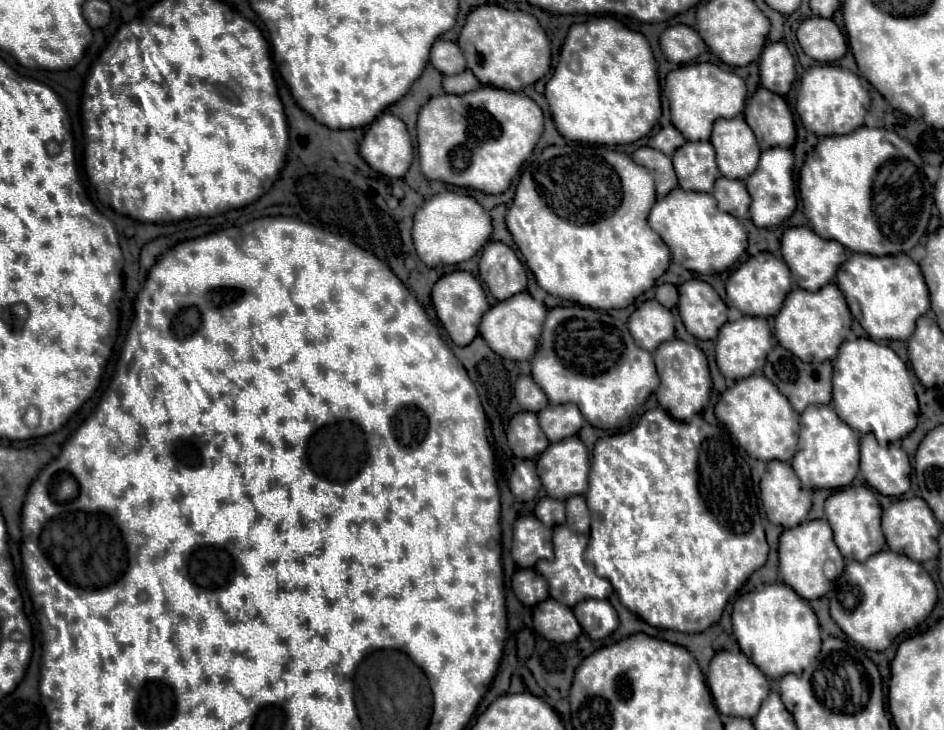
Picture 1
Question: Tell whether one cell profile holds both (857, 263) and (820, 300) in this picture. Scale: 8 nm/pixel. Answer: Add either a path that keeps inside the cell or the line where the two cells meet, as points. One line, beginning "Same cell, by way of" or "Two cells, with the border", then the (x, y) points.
Two cells, with the border (835, 282), (837, 284), (837, 287), (839, 287), (839, 289), (843, 292), (844, 298), (846, 299), (853, 320)

